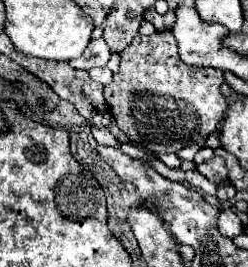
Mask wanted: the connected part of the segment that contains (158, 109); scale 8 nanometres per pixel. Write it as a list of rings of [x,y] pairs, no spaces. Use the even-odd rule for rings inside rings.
[[[171,31],[153,33],[149,37],[139,35],[133,43],[121,53],[121,69],[113,75],[111,83],[105,85],[107,105],[119,125],[119,129],[143,147],[157,153],[177,153],[189,145],[205,145],[207,135],[217,131],[221,123],[221,113],[225,111],[225,99],[221,97],[223,73],[217,69],[193,69],[177,57],[177,41]]]

